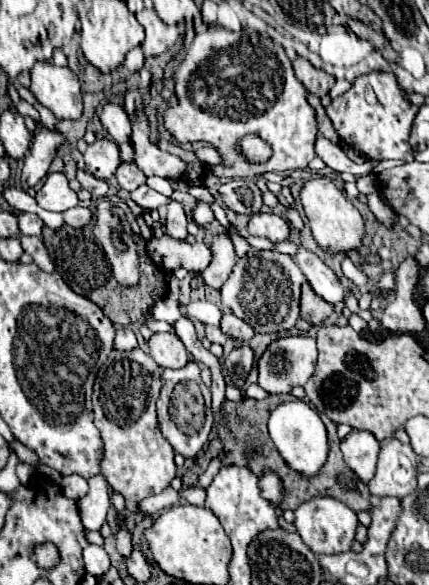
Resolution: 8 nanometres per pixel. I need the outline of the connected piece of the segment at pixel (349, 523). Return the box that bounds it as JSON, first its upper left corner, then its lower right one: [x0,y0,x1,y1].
[294,497,358,553]

